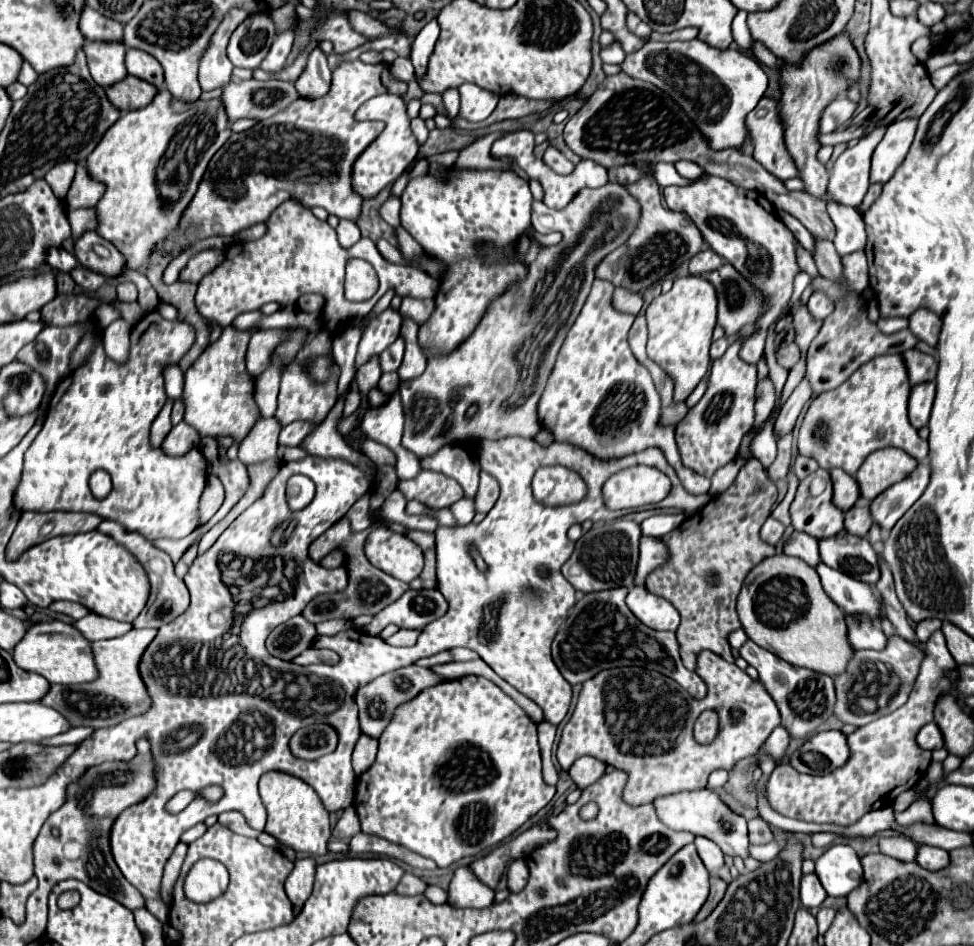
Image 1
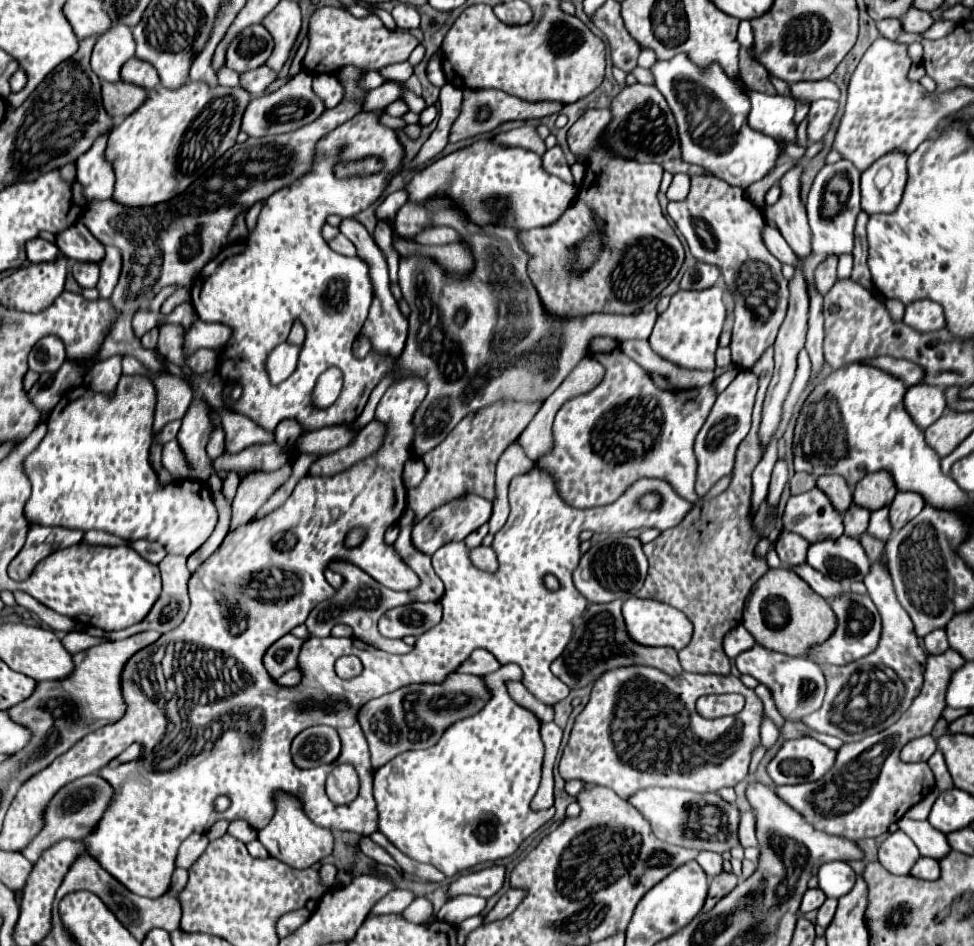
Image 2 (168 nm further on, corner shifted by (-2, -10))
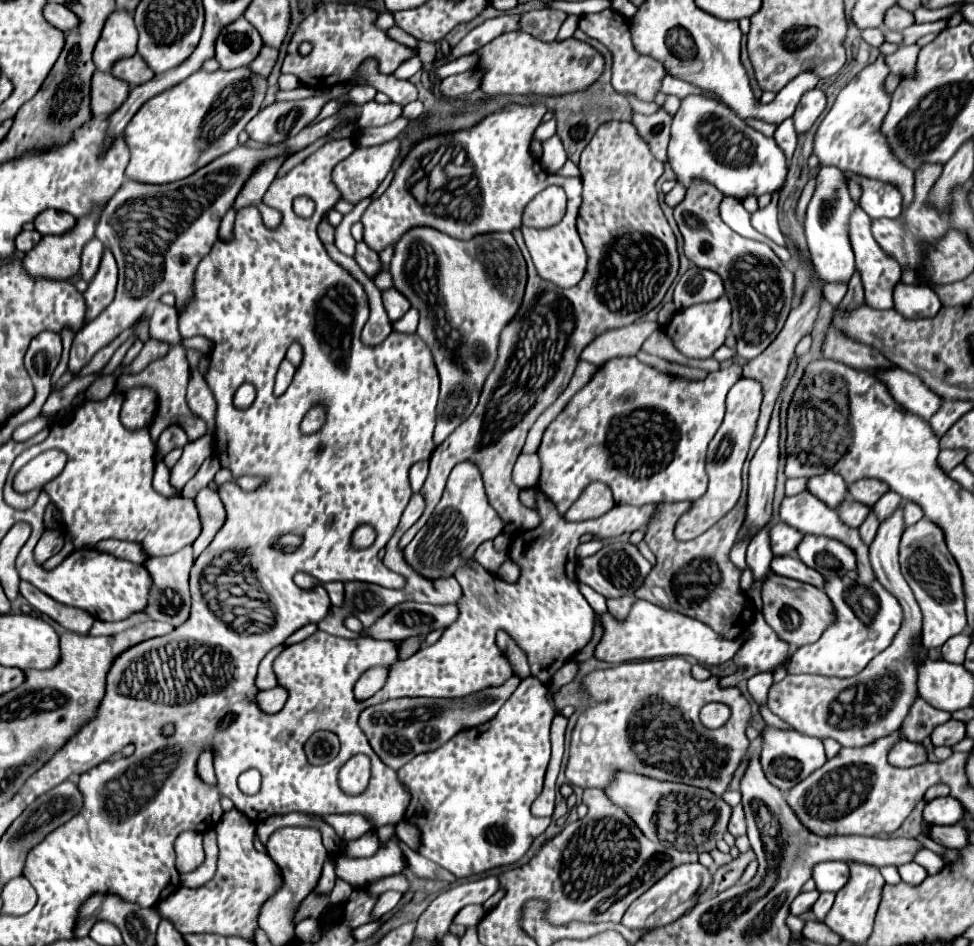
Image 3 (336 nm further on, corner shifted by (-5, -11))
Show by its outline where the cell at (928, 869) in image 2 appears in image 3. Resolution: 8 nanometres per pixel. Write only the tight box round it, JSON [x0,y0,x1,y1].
[898,863,926,885]

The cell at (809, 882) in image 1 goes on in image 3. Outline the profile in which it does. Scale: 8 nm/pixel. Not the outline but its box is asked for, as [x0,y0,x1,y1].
[790,889,818,915]

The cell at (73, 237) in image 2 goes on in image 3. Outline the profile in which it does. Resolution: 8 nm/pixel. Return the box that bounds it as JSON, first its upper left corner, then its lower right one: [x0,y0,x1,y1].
[34,211,76,235]

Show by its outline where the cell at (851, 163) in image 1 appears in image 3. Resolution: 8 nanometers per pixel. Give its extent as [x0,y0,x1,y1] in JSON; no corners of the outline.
[806,167,854,283]

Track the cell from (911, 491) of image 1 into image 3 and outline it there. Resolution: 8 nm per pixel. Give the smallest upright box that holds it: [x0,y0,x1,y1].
[904,503,924,525]

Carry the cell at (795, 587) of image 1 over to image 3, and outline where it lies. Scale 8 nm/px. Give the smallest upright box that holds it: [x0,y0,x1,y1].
[762,575,834,647]

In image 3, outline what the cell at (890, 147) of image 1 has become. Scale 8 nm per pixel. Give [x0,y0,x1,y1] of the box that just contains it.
[856,177,902,219]

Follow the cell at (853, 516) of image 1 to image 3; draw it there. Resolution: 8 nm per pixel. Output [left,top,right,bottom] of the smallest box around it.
[836,495,870,527]

